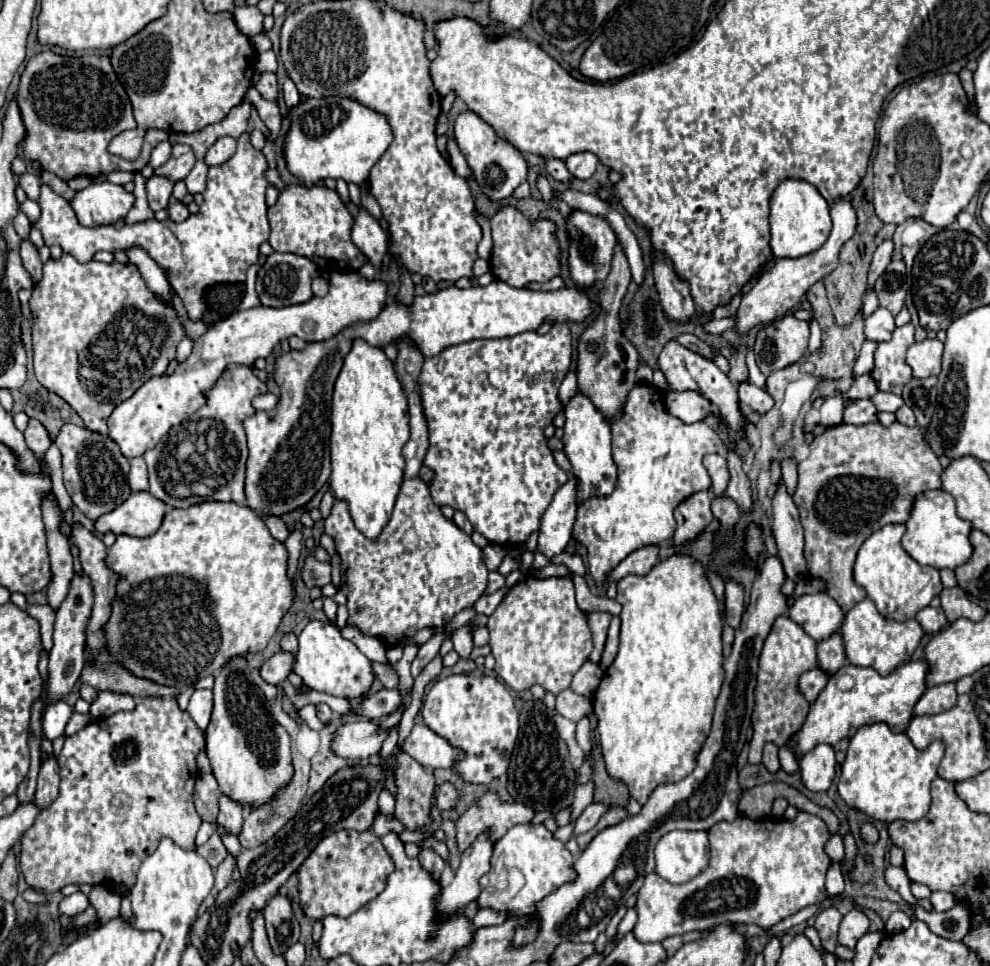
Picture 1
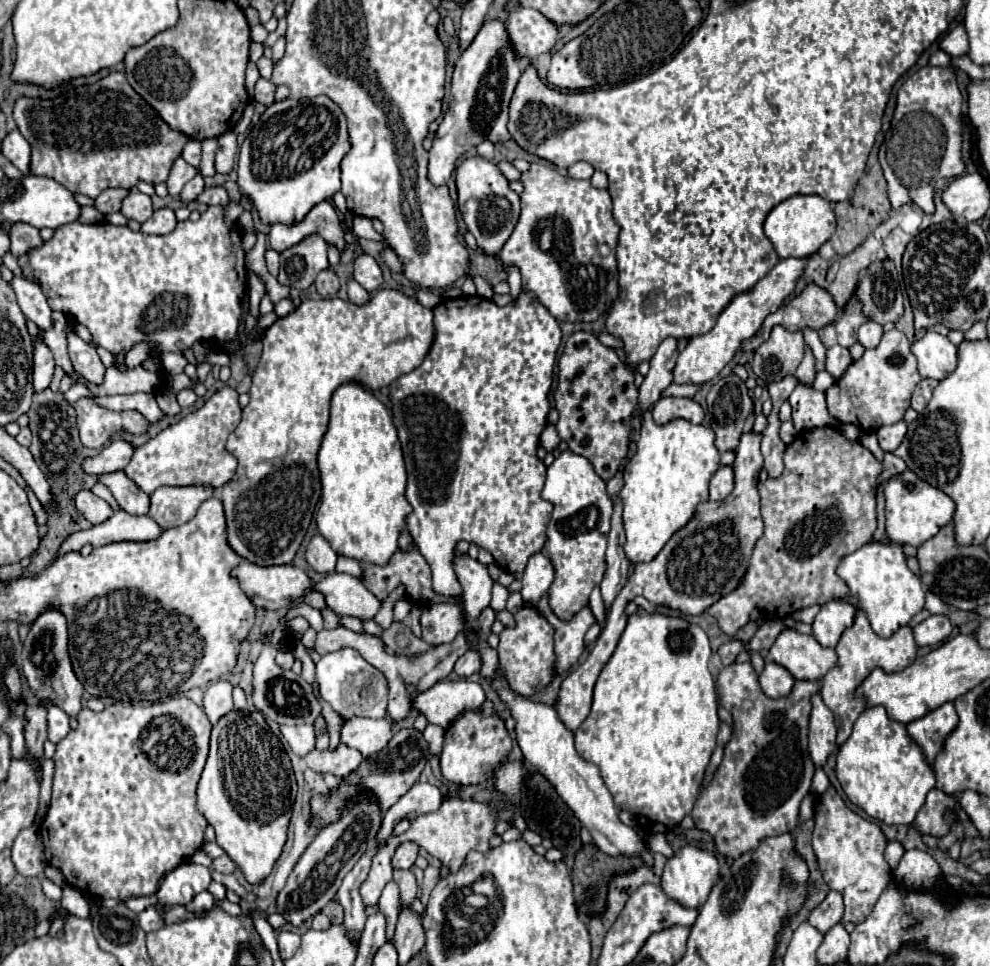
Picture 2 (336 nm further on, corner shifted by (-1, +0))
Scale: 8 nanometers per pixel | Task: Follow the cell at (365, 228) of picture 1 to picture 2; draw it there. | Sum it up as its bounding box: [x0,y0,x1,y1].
[354,255,382,293]

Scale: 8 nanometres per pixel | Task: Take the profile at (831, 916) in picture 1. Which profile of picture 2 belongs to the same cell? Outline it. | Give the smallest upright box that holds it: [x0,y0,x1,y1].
[808,891,844,933]

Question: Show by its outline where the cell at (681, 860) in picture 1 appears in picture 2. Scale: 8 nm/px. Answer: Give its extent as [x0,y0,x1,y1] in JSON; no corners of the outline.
[662,845,718,909]

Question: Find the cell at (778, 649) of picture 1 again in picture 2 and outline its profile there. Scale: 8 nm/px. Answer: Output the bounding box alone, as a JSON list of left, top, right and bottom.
[766,629,836,681]

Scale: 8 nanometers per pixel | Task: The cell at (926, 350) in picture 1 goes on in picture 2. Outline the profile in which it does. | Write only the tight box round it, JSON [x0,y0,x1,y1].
[912,331,958,381]

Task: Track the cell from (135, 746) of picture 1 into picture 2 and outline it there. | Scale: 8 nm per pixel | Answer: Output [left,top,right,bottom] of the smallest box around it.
[40,697,212,901]

